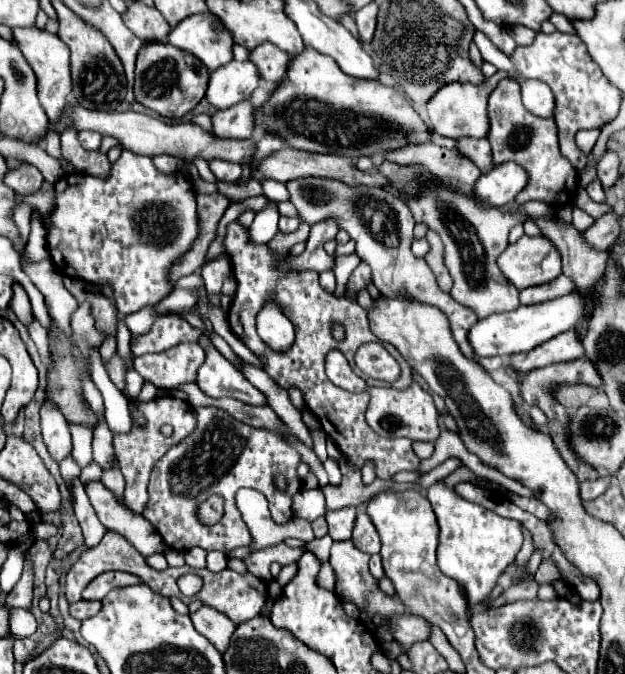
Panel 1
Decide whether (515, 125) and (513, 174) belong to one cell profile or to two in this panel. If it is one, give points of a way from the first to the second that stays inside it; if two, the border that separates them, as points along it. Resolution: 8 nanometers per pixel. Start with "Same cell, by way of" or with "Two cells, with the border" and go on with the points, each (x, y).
Two cells, with the border (493, 165), (500, 165), (504, 162), (512, 161), (516, 164), (519, 164), (526, 171), (528, 177), (526, 187), (516, 196), (515, 202)

